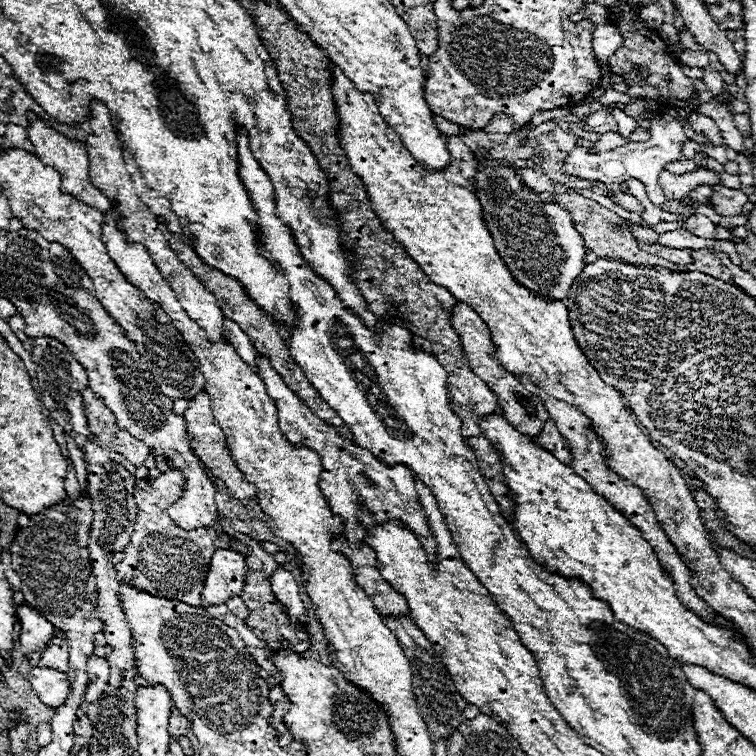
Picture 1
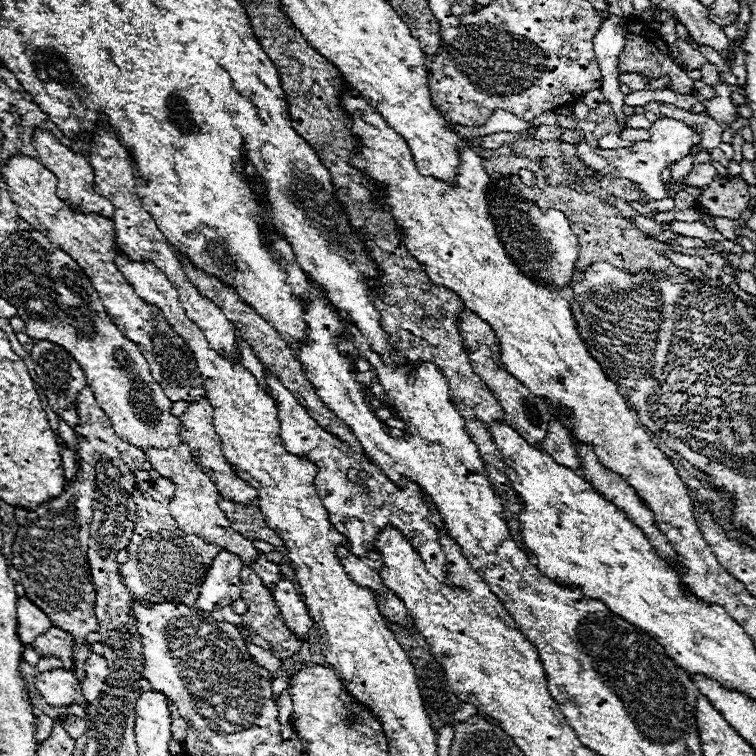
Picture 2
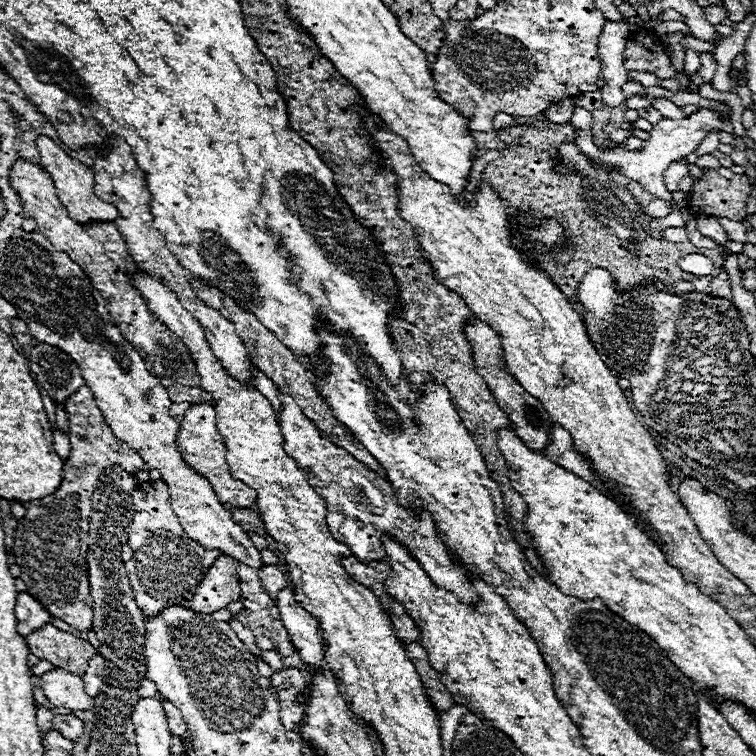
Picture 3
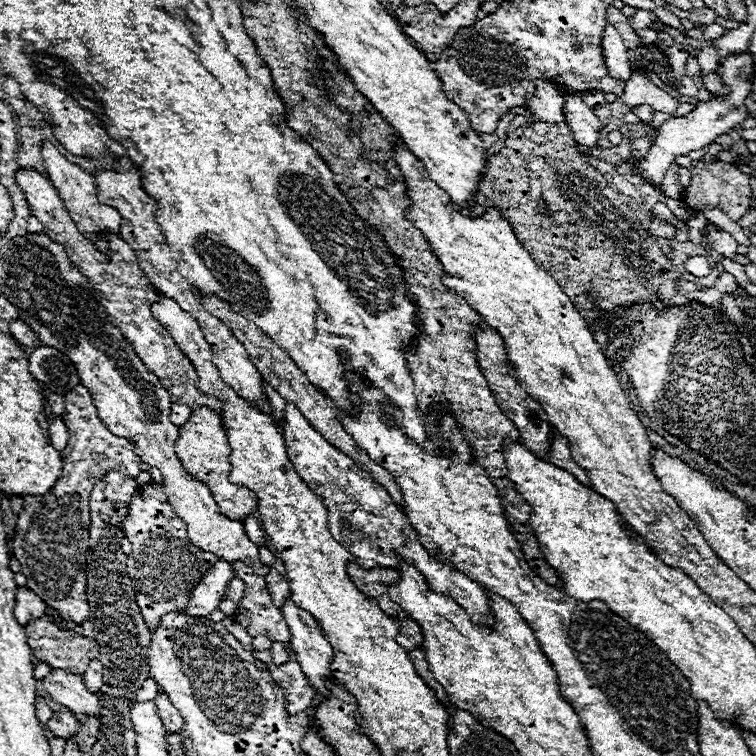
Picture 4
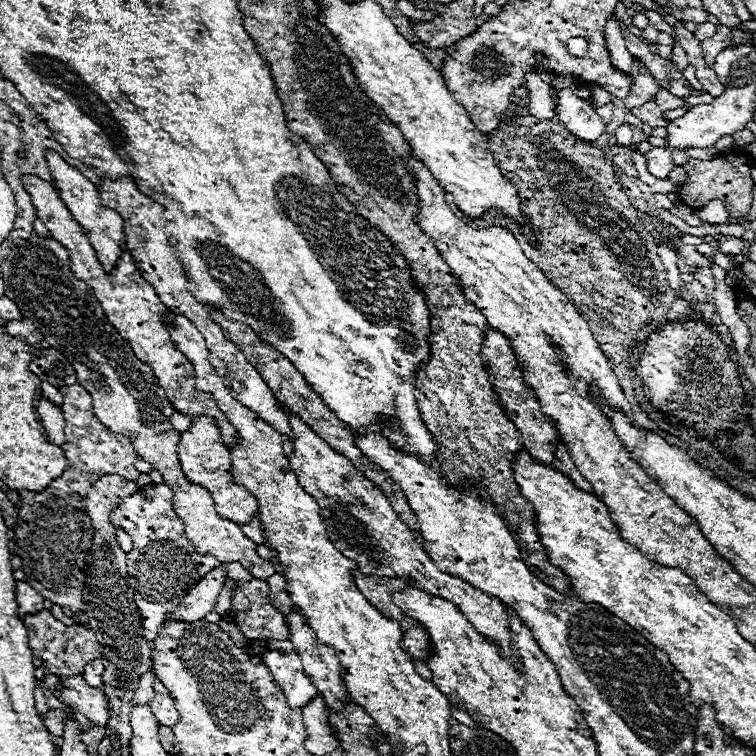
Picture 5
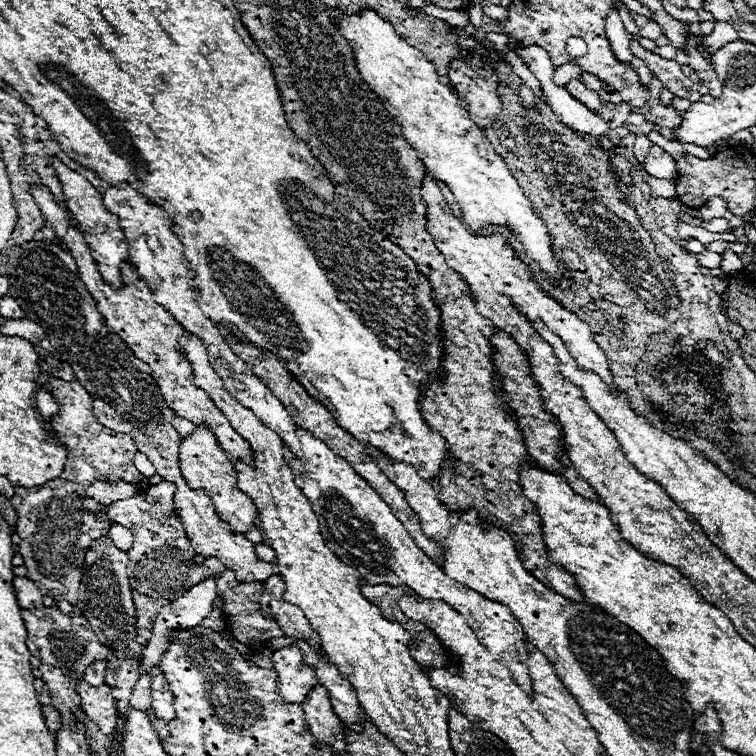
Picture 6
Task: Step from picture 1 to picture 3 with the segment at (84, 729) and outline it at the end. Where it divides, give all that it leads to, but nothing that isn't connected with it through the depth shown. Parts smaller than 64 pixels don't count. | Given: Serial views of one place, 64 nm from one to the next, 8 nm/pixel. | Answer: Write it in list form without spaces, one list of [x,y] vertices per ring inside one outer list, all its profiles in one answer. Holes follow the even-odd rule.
[[[58,714],[52,718],[52,728],[62,732],[62,736],[70,738],[70,740],[76,740],[82,732],[84,732],[84,724],[74,716],[74,714]]]

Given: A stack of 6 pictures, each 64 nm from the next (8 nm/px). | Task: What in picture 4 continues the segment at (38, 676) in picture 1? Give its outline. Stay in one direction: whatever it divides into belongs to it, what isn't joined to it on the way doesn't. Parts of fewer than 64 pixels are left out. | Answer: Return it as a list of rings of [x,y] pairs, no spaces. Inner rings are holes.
[[[52,670],[48,676],[42,678],[42,688],[56,704],[62,704],[72,712],[92,714],[96,718],[100,716],[98,694],[90,694],[86,690],[82,676],[68,674],[62,670]]]

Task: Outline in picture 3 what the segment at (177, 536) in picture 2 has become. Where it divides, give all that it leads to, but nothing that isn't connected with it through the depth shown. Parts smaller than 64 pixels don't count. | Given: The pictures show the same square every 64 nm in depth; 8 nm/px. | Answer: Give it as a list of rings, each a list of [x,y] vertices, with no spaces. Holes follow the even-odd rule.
[[[164,480],[144,482],[132,492],[134,520],[130,524],[128,546],[134,556],[124,564],[130,584],[134,588],[134,600],[146,616],[156,616],[166,606],[192,606],[198,584],[202,582],[208,568],[220,556],[218,550],[204,550],[196,540],[190,540],[178,518],[170,508],[168,484]]]

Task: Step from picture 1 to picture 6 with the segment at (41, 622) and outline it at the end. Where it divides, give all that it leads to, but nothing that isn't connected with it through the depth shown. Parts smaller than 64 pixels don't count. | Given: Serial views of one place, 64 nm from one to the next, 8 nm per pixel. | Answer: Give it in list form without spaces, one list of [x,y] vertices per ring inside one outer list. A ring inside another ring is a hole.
[[[16,576],[14,578],[14,592],[16,592],[18,606],[22,610],[26,610],[26,608],[40,608],[42,606],[42,592],[34,586],[32,580]]]

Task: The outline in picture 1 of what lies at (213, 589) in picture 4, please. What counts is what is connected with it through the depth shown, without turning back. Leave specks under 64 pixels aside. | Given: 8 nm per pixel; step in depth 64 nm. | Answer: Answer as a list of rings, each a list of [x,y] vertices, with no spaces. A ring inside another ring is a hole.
[[[236,550],[214,552],[212,560],[210,560],[210,570],[208,570],[208,576],[206,576],[206,582],[204,582],[204,590],[202,590],[202,606],[224,604],[234,594],[240,594],[244,584],[246,584],[246,572],[248,572],[248,566],[246,566],[246,560],[240,552],[236,552]]]

